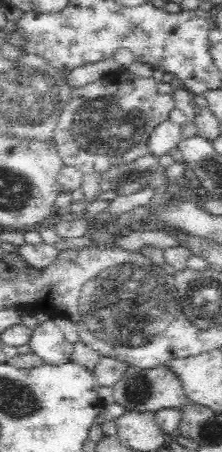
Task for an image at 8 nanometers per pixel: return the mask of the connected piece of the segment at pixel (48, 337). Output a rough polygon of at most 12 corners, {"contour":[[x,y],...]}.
{"contour":[[53,317],[33,330],[31,352],[43,363],[70,361],[66,341]]}

